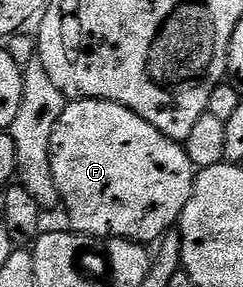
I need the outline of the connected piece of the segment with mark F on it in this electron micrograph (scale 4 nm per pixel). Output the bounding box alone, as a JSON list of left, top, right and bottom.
[51,99,197,242]

